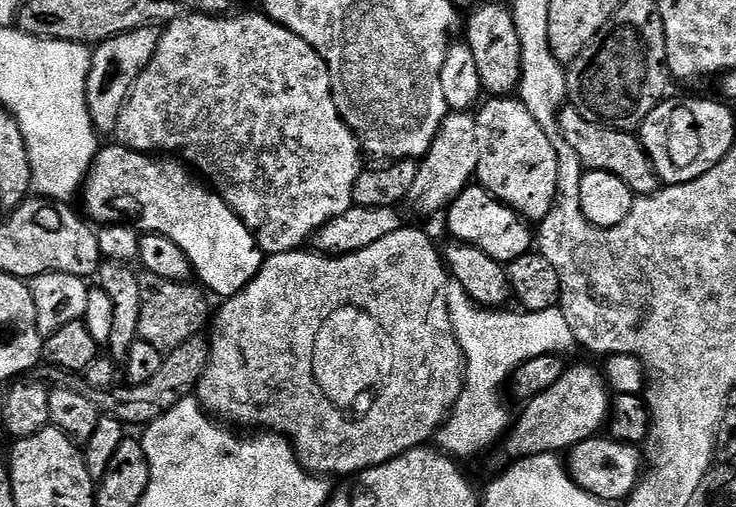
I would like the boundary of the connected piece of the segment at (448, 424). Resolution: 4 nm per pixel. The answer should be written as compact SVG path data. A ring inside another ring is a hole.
M455 282L449 283L446 298L452 329L464 355L464 389L452 407L452 413L440 427L438 448L452 458L476 456L509 431L510 416L508 420L500 391L503 388L505 391L516 369L530 362L530 358L567 353L574 341L570 322L566 322L559 307L541 312L489 310L474 304L466 290Z

